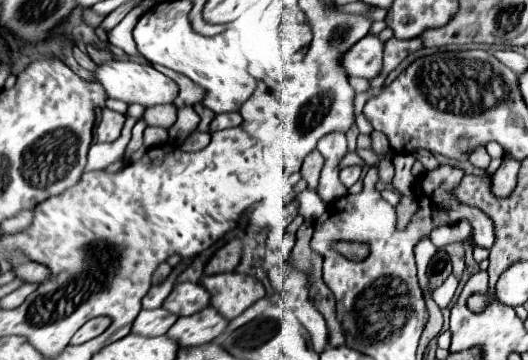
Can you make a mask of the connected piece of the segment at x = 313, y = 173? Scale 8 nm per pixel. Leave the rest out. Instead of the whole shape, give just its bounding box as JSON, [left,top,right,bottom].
[300,151,324,189]

